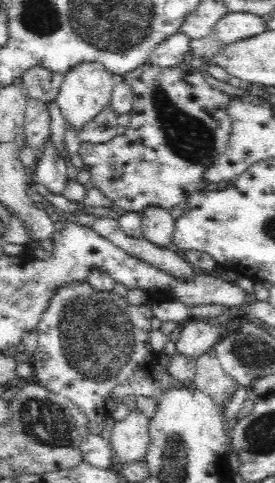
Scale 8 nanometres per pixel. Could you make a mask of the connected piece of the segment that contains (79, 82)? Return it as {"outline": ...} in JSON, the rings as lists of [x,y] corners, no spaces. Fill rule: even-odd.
{"outline":[[[100,61],[79,62],[68,69],[68,72],[63,74],[60,90],[55,99],[66,120],[66,126],[73,125],[78,132],[86,122],[90,122],[94,116],[105,110],[117,80],[117,76],[110,73]]]}

